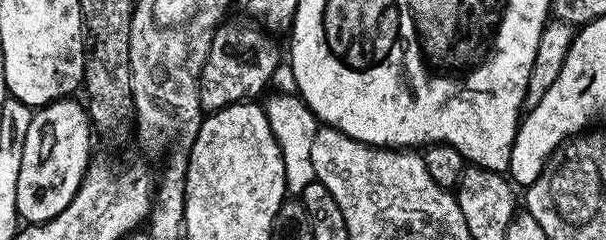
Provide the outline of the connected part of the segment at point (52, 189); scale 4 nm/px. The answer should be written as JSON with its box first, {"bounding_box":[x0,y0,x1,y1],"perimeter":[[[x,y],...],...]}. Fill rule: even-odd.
{"bounding_box":[16,97,91,223],"perimeter":[[[77,97],[57,98],[35,109],[28,136],[24,136],[24,160],[16,180],[16,208],[23,223],[44,223],[68,208],[91,164],[89,113]]]}

